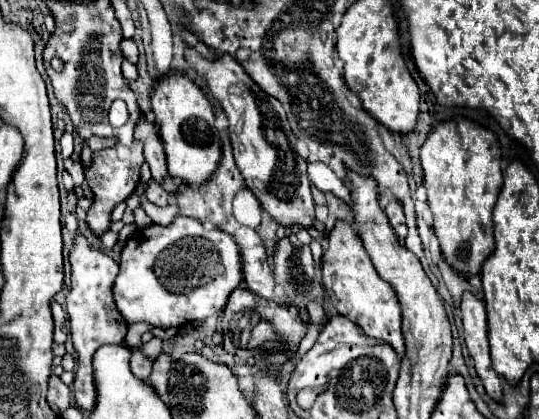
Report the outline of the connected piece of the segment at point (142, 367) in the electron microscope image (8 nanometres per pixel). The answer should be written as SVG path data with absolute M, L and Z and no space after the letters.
M129 347L129 349L131 349L131 373L139 375L141 381L149 381L149 375L151 375L155 359L147 357L141 351L141 347Z

